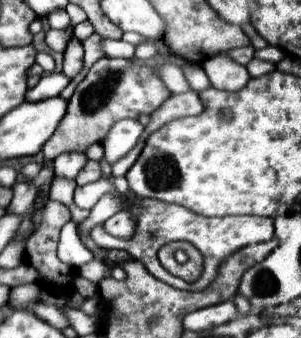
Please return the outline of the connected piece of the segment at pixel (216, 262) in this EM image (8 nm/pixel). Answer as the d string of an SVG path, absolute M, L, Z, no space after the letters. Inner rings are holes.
M133 192L125 194L127 198L127 212L131 212L135 216L135 236L131 236L131 240L121 240L117 236L107 234L101 226L93 228L91 238L97 246L101 248L117 248L117 250L125 250L129 252L135 260L143 262L143 266L157 278L163 280L167 284L171 284L173 288L179 290L203 290L207 288L219 274L219 268L223 264L223 260L227 260L227 256L231 256L231 252L237 252L237 248L245 248L247 244L259 244L259 242L267 242L273 238L275 234L275 226L273 226L273 218L259 218L259 216L223 216L223 218L207 218L207 216L199 216L183 206L175 206L175 204L167 204L167 202L159 202L155 198L147 198L141 200L139 196L135 196ZM173 240L185 240L191 242L201 254L203 254L203 274L197 282L189 284L185 280L181 280L179 276L169 274L157 260L157 252L163 244L169 244Z

